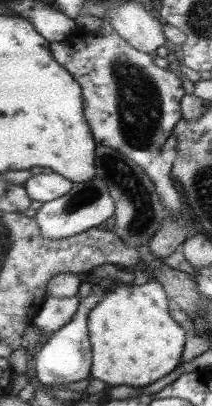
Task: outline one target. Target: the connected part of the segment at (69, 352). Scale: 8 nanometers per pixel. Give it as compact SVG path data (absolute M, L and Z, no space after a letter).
M97 286L90 296L76 302L76 313L69 323L53 333L31 355L36 360L36 379L47 388L53 385L63 387L65 384L89 379L91 375L92 350L87 329L88 314L105 297L108 290Z

